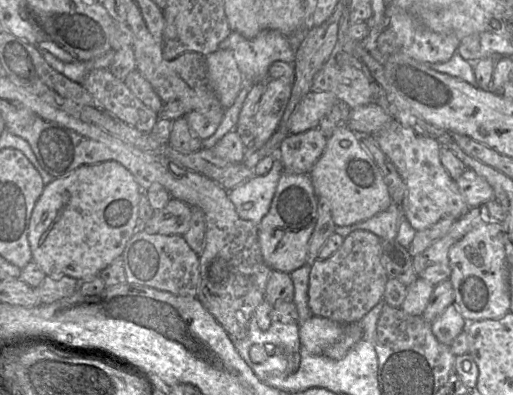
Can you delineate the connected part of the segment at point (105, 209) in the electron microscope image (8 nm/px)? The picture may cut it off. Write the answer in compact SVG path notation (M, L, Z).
M107 161L82 165L68 175L44 186L29 221L28 240L32 261L50 277L67 276L90 281L121 257L128 241L139 228L139 201L142 189L134 176L120 163Z

